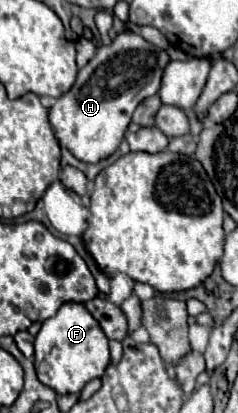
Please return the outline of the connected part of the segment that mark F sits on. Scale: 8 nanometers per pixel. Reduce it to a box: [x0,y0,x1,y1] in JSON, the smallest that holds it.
[35,304,109,396]

